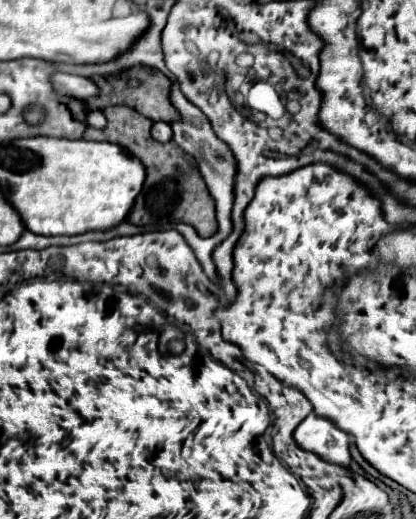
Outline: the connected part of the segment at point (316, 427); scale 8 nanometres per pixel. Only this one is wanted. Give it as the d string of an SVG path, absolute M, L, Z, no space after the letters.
M315 413L307 415L307 419L303 419L295 429L293 439L301 449L319 455L327 463L341 467L351 465L349 435L337 429L335 423L327 421L325 417L319 417Z

